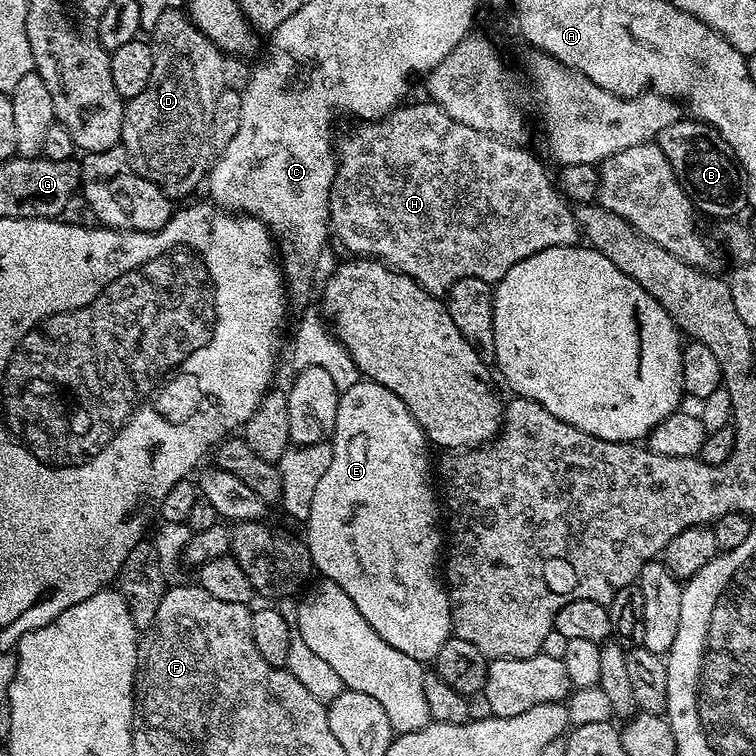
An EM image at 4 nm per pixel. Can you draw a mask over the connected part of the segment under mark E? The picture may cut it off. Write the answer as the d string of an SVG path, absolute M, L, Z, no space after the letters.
M361 380L341 393L330 443L332 461L314 491L306 521L309 561L323 579L338 583L350 595L362 618L394 650L402 650L402 654L410 654L410 658L421 662L435 661L438 650L442 650L453 631L452 604L441 571L432 568L432 576L428 576L428 564L432 564L428 560L432 548L428 544L436 544L442 552L444 536L440 534L442 516L438 514L440 502L431 480L427 436L393 391L380 383Z

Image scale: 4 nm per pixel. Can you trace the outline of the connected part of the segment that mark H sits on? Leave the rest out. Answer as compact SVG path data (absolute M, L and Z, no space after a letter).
M405 103L383 116L381 120L369 120L361 123L360 128L352 132L349 140L339 141L336 153L336 173L330 190L330 210L328 219L331 231L346 247L360 258L380 260L390 268L414 278L429 292L431 296L443 297L454 282L462 278L482 278L489 282L501 280L522 258L530 258L530 254L538 254L547 248L571 248L581 239L580 227L576 225L575 211L569 201L558 191L557 185L544 173L544 164L536 156L527 152L527 147L508 144L496 136L488 136L484 132L474 130L470 126L462 126L450 114L446 114L436 104Z

